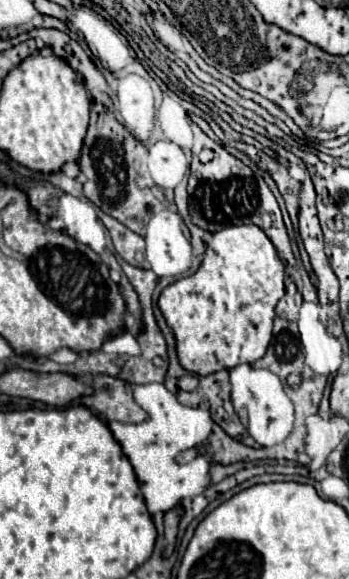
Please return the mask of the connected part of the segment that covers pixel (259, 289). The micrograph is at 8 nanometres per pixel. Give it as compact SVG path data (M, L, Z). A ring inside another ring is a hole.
M231 225L213 233L199 269L159 295L159 309L173 329L181 367L209 375L261 359L271 341L275 305L285 295L283 277L285 265L257 225Z

